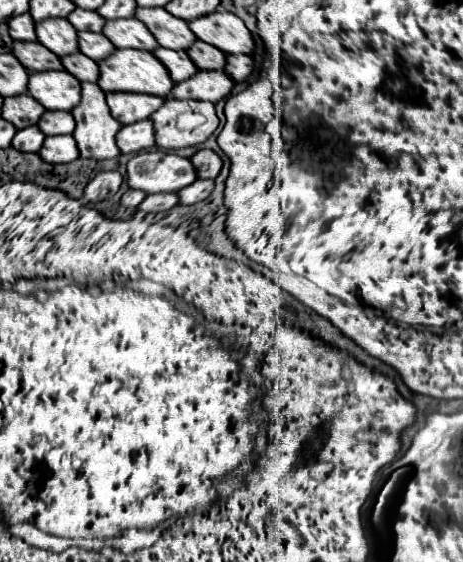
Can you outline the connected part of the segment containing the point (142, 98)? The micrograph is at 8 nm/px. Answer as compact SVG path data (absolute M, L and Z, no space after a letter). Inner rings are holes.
M107 93L107 105L121 125L131 125L149 119L163 105L163 99L141 93Z

